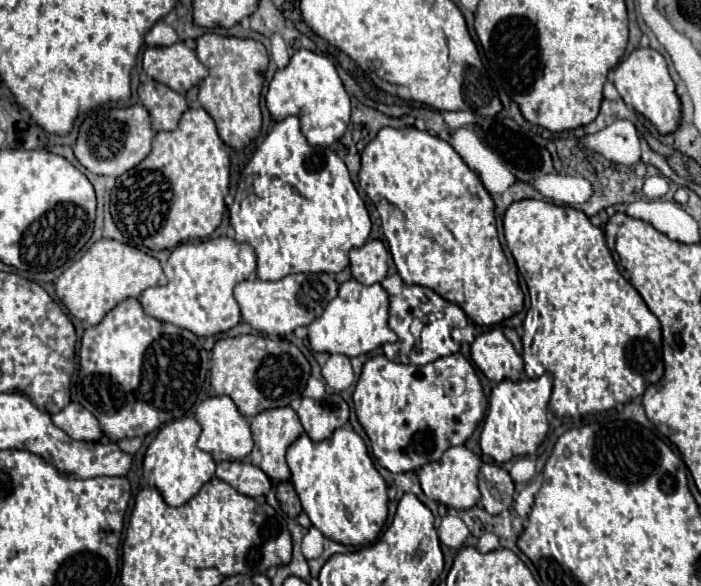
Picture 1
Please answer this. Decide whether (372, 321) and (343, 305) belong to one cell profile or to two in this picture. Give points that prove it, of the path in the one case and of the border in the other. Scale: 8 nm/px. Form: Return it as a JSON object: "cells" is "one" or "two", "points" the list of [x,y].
{"cells":"one","points":[[355,313]]}

